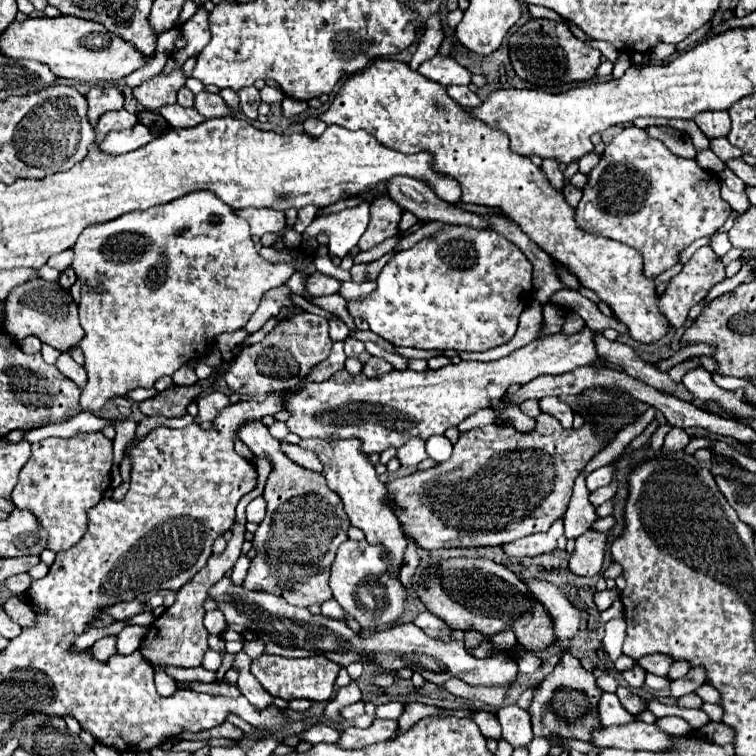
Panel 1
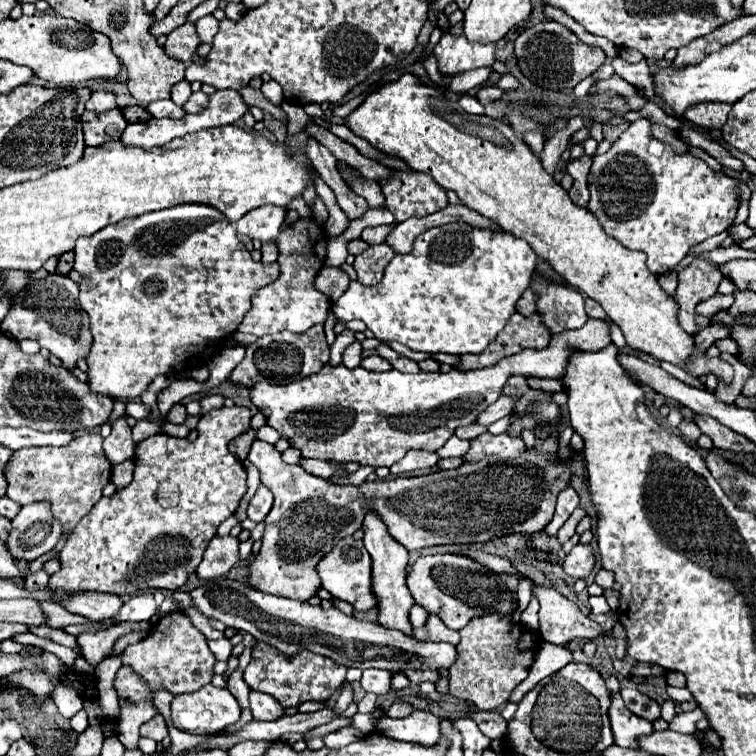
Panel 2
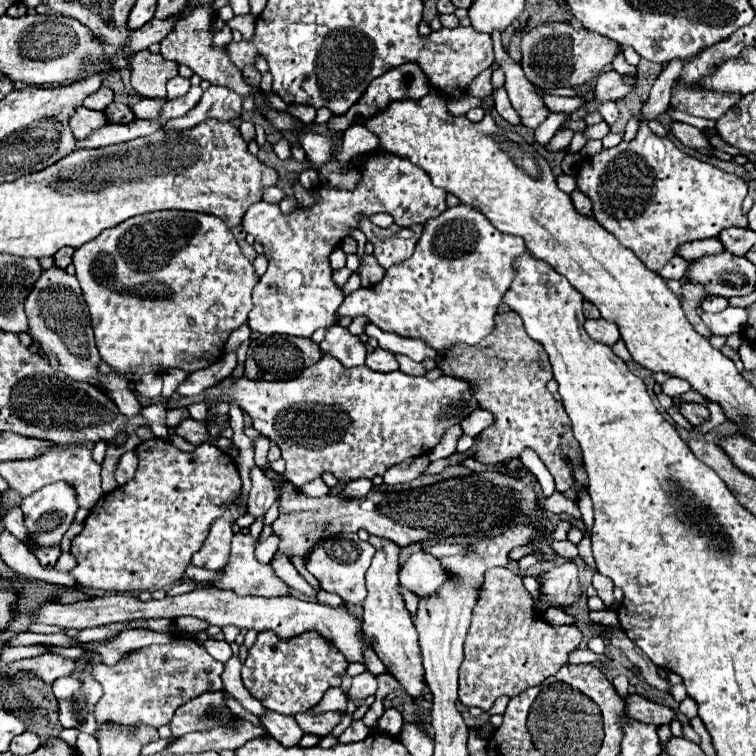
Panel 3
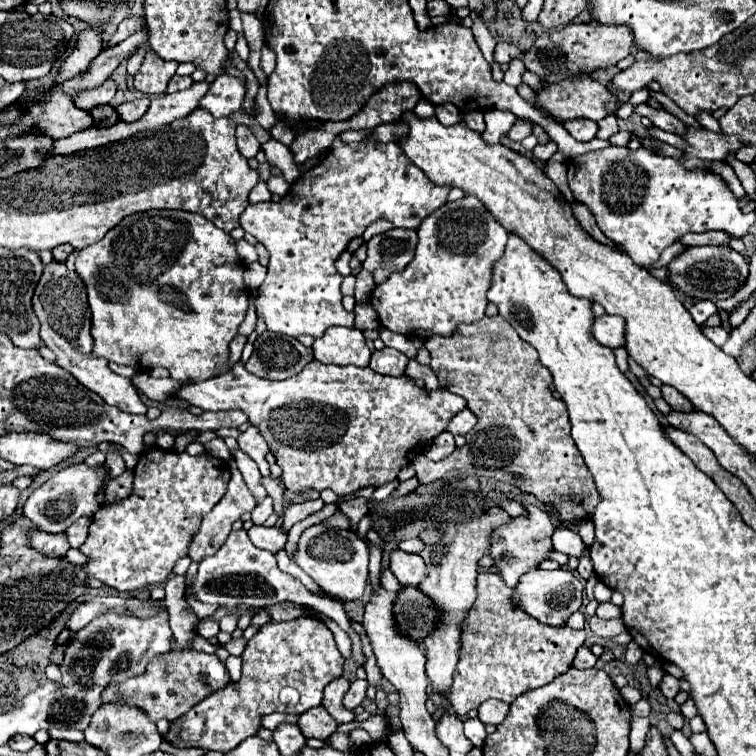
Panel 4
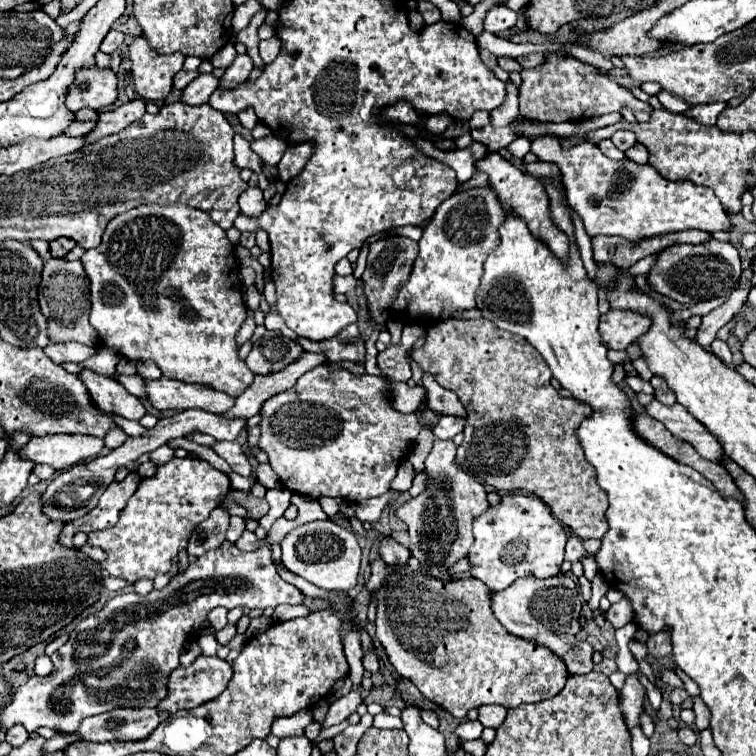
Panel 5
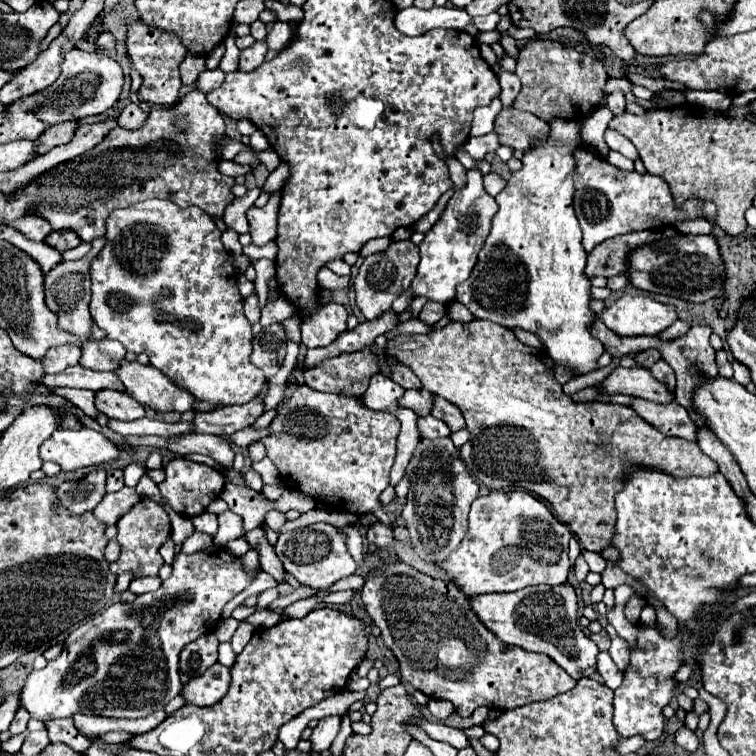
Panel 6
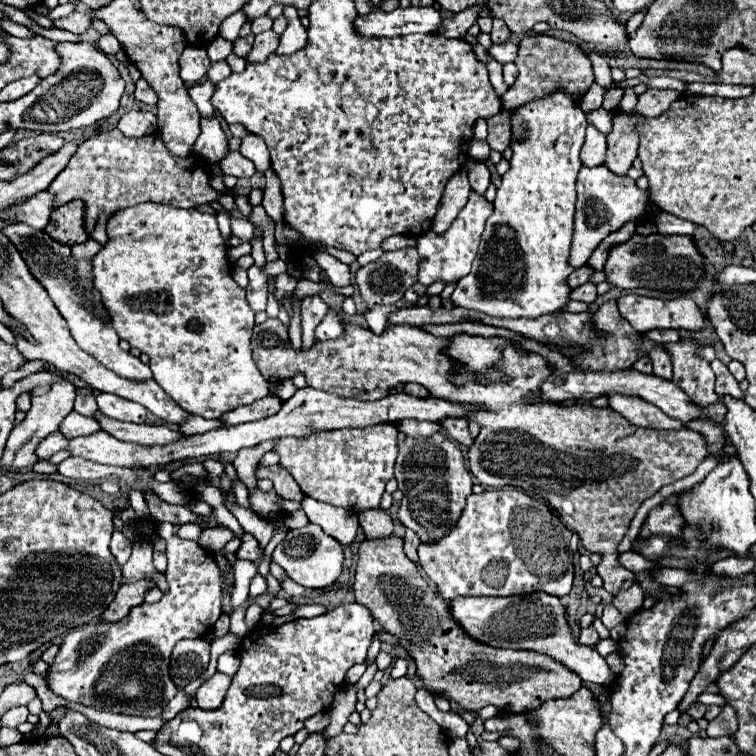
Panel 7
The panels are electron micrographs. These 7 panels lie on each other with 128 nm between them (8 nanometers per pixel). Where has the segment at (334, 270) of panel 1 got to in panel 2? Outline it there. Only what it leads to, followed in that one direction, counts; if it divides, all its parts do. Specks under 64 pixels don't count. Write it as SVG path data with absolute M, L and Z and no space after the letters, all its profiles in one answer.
M452 222L444 228L434 226L420 234L410 254L400 254L386 266L384 278L374 286L350 282L348 290L334 302L334 322L362 320L378 340L400 342L416 352L446 352L446 354L478 354L506 326L514 314L514 306L528 288L538 256L526 240L516 238L500 228L476 228L464 222Z

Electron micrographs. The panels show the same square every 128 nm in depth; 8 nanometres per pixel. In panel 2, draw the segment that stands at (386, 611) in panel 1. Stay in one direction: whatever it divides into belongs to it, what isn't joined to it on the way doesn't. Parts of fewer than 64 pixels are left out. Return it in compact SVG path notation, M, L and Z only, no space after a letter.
M352 536L340 540L316 566L318 576L322 580L322 588L326 588L334 598L346 600L356 610L370 610L376 606L376 600L370 592L370 572L372 572L372 560L368 556L368 550L364 548L362 540L354 540Z

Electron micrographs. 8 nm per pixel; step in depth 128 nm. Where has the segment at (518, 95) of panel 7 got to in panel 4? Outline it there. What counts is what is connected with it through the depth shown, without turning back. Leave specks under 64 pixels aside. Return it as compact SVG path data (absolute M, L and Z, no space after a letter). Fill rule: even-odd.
M580 74L580 76L572 76L568 80L544 86L542 90L536 92L536 108L546 112L548 116L552 116L558 122L566 122L566 120L574 120L574 118L588 118L588 120L602 120L604 116L616 112L620 108L620 100L610 92L608 86L596 82L590 74ZM638 104L638 106L634 106L634 112L640 114L640 116L646 116L654 126L658 126L666 132L672 132L672 134L682 134L684 132L684 124L666 110L656 110L648 104Z

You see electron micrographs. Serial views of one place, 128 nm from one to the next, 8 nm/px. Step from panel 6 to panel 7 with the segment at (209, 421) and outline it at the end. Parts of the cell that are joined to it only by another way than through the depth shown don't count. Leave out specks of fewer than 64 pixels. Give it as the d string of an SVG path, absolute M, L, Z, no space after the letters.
M264 396L262 400L256 400L248 406L240 406L232 412L226 412L222 416L224 424L226 426L236 426L236 424L244 424L244 422L254 422L254 420L262 420L262 418L268 418L272 414L276 414L280 408L280 398L278 396Z

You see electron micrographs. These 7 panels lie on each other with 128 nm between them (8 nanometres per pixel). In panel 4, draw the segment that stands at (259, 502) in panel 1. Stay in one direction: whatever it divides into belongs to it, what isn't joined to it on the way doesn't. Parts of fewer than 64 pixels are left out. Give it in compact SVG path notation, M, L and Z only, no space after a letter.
M234 450L234 452L232 452L232 458L236 460L236 466L238 466L238 470L242 472L244 482L248 484L248 488L250 488L250 492L256 496L256 500L266 498L266 490L264 490L264 486L260 484L262 474L260 474L256 462L254 462L248 454L244 454L242 450Z

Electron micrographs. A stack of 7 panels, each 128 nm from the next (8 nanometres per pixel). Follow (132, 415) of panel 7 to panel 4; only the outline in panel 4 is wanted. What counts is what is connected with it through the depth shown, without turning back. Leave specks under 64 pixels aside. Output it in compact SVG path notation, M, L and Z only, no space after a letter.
M56 260L50 262L44 268L44 274L36 286L32 304L42 326L40 328L42 342L58 356L56 364L60 368L68 370L82 386L96 392L106 404L116 406L130 414L146 414L146 406L140 400L132 382L128 378L114 374L104 358L90 356L94 344L90 336L90 306L86 300L86 286L74 270L68 270L64 262L56 262Z

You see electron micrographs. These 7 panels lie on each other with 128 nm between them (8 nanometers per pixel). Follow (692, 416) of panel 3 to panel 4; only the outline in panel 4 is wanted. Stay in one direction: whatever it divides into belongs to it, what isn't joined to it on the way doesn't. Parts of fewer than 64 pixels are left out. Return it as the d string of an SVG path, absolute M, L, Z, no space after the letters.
M660 386L660 392L662 392L662 398L674 408L674 410L680 410L680 412L690 412L694 410L692 404L672 386Z

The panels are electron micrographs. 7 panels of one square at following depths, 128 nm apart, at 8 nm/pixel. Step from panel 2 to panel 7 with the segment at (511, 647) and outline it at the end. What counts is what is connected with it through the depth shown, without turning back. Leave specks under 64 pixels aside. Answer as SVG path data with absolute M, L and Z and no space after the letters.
M390 534L388 538L364 540L360 544L354 596L358 604L364 604L372 612L386 632L404 638L400 644L414 658L418 680L432 692L454 700L464 710L478 712L494 704L498 710L522 714L536 710L546 700L570 698L582 686L576 672L546 654L492 648L460 632L460 626L448 614L448 602L426 584L420 570L404 554L400 536Z

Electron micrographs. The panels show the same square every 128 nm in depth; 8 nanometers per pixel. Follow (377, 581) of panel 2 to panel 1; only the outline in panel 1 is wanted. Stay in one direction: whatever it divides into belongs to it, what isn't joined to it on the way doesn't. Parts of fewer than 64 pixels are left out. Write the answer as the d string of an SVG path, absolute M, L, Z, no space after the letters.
M308 438L308 440L300 440L298 446L306 450L314 450L318 454L318 458L324 464L324 476L328 480L328 488L332 488L342 498L352 526L360 528L366 534L368 544L380 544L384 548L384 556L388 556L388 572L392 572L392 576L398 578L408 540L400 528L398 518L384 504L386 486L376 478L374 466L368 462L368 456L360 452L360 442L354 438L334 440L334 442L320 440L320 438Z

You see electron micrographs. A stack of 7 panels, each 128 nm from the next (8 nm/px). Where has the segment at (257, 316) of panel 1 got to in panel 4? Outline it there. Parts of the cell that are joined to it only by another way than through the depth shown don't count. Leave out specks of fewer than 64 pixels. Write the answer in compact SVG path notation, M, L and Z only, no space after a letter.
M338 136L334 138L330 152L310 170L302 172L302 176L290 186L290 192L280 202L260 202L248 206L240 214L240 226L244 232L256 236L258 242L266 246L270 252L268 276L260 286L262 294L256 298L258 316L266 320L270 332L280 332L286 336L310 334L320 338L330 326L352 326L354 328L354 312L346 312L342 306L340 284L342 276L332 274L332 266L336 258L346 250L348 242L356 236L362 236L364 230L376 222L378 218L390 220L398 228L418 228L420 222L438 210L452 188L436 186L424 172L414 166L396 142L354 142L344 144Z

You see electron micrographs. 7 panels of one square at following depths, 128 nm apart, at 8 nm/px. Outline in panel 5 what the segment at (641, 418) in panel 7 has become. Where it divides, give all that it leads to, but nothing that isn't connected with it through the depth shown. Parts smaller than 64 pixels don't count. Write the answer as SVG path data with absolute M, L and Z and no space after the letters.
M652 400L648 406L644 406L644 410L648 416L660 420L676 438L692 444L696 452L706 460L718 462L724 456L718 440L700 422L696 422L696 418L692 418L692 414L688 414L684 406L664 406L658 400Z

